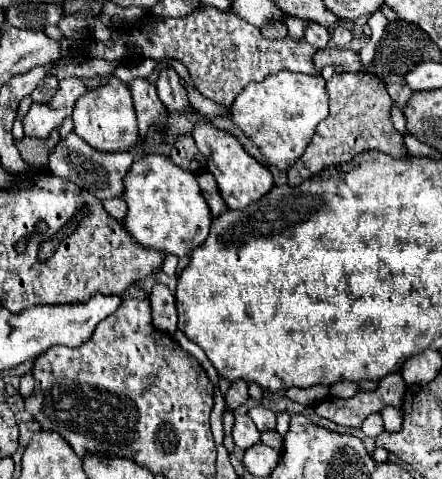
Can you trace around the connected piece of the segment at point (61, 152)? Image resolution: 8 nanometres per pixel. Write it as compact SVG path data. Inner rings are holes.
M72 132L68 134L68 138L60 140L50 150L48 168L60 178L72 178L72 182L76 182L82 190L88 190L90 194L94 194L98 200L106 200L106 198L122 196L124 176L128 174L132 162L134 162L132 152L98 152Z

